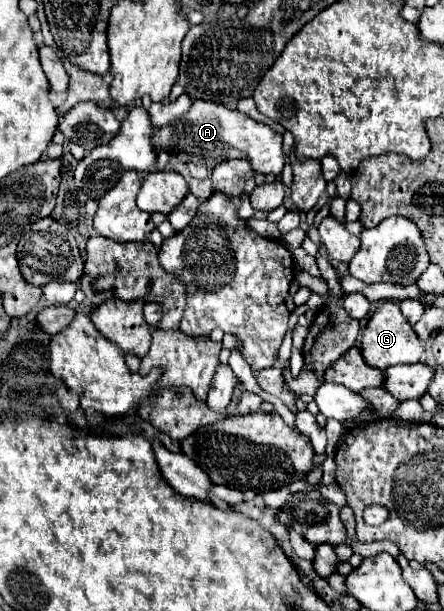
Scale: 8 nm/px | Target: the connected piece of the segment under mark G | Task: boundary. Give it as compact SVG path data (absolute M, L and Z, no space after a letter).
M383 302L375 308L375 312L371 314L363 336L361 336L361 354L363 360L373 366L373 368L389 368L395 364L415 364L421 362L423 356L423 346L415 334L415 330L411 328L411 324L405 320L405 316L401 316L401 310L395 302Z

